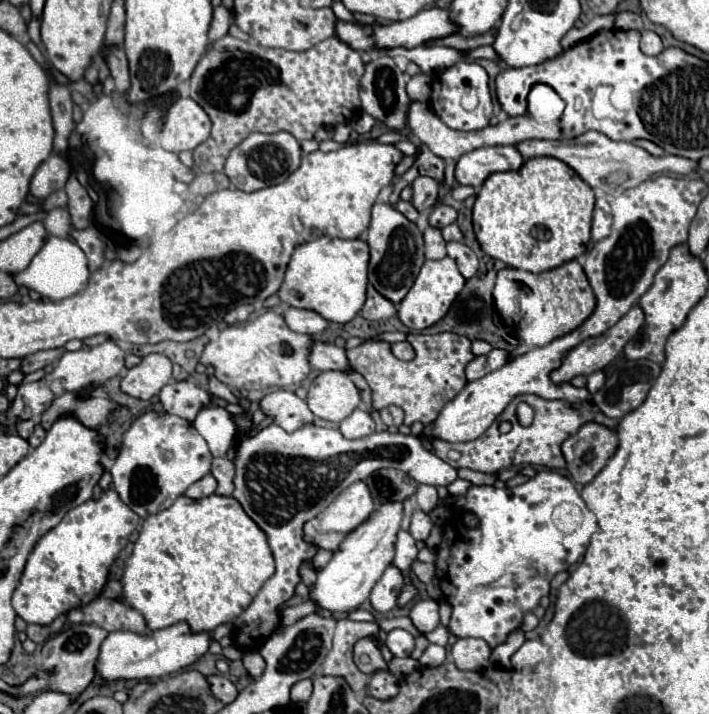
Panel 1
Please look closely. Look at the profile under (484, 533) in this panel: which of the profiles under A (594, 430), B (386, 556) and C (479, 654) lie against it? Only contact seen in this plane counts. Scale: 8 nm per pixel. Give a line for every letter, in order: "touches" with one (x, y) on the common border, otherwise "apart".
A: touches (571, 479)
B: apart
C: touches (478, 638)

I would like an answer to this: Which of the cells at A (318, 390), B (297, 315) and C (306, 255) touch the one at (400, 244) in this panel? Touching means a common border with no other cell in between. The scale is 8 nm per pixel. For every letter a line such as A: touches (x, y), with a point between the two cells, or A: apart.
A: apart
B: apart
C: touches (368, 259)

